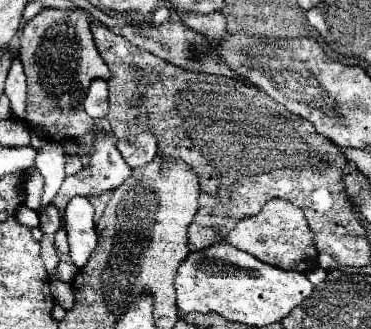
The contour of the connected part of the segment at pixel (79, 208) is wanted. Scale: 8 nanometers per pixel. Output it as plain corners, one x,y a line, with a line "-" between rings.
76,196
68,202
64,230
68,236
72,262
82,268
98,242
98,234
94,228
94,206
88,198

